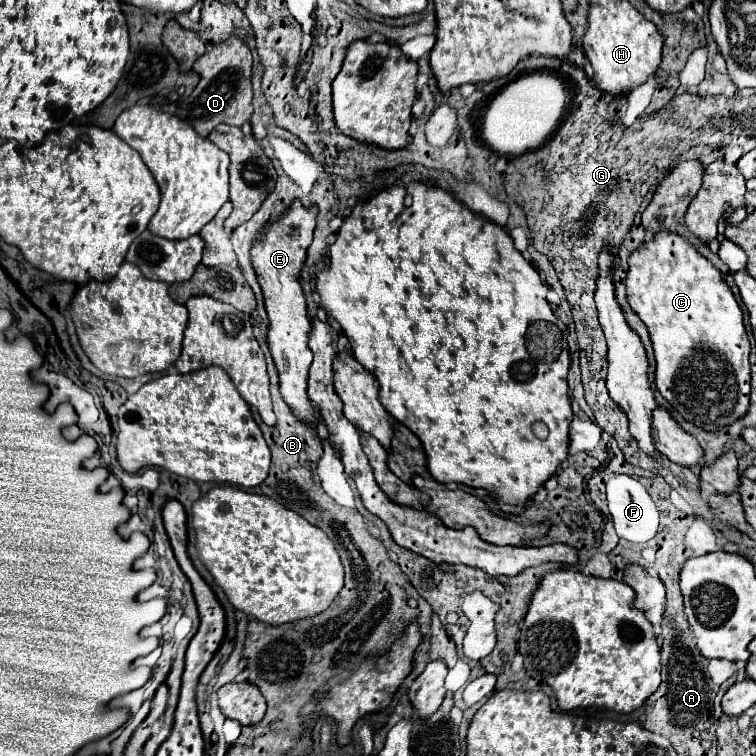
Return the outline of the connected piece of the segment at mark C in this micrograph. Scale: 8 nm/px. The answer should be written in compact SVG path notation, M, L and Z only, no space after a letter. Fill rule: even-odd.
M663 230L663 232L657 232L649 242L643 242L637 250L631 252L625 286L627 286L627 302L629 302L629 306L643 320L643 324L647 326L647 330L651 334L651 342L653 342L653 350L655 350L655 360L657 360L655 384L657 384L657 390L663 394L663 398L677 412L681 412L685 420L689 420L695 426L705 428L705 430L719 430L723 426L733 424L741 416L745 416L747 408L749 408L749 338L747 338L747 332L745 332L745 326L743 326L743 312L741 312L741 308L739 308L739 304L737 304L731 288L727 286L723 274L703 254L699 254L683 236L679 236L679 234L671 232L671 230Z

